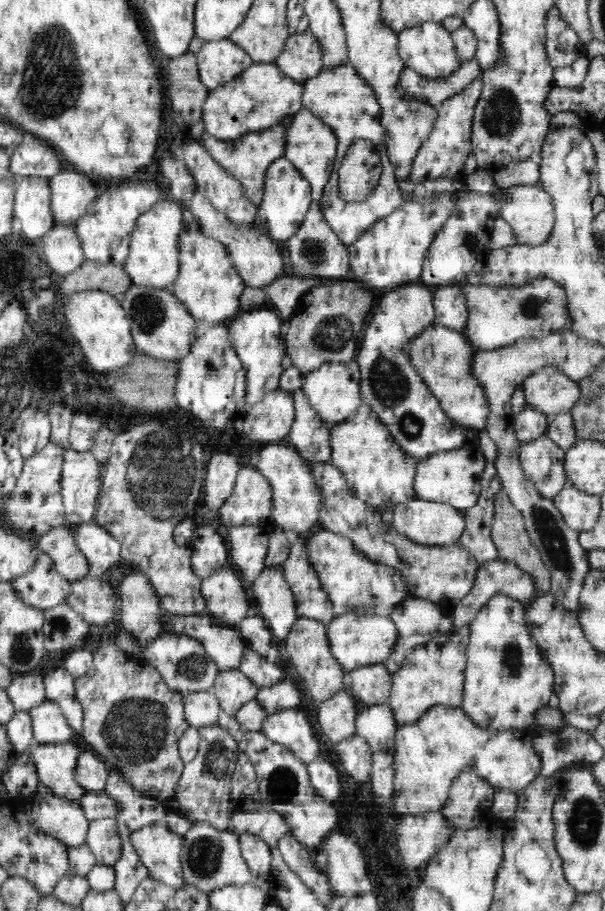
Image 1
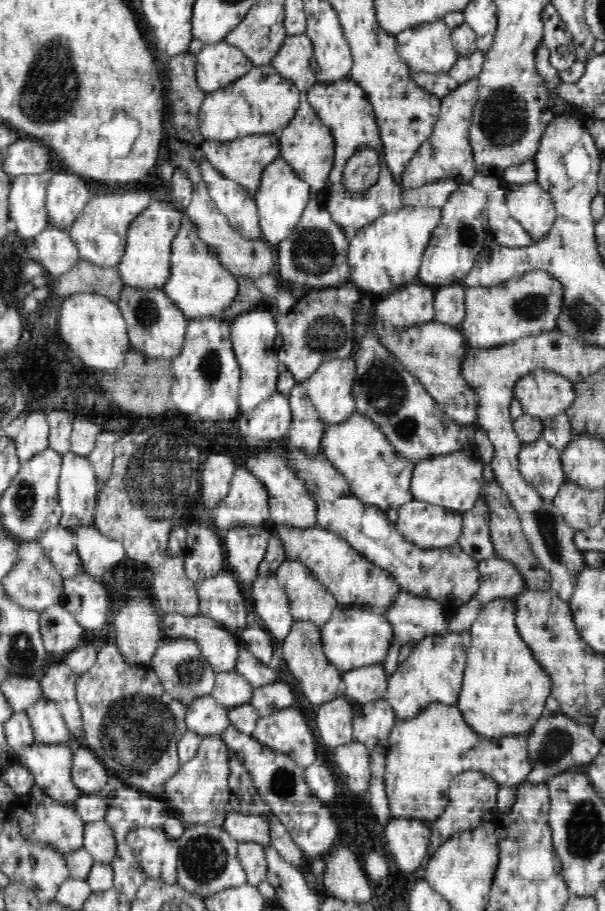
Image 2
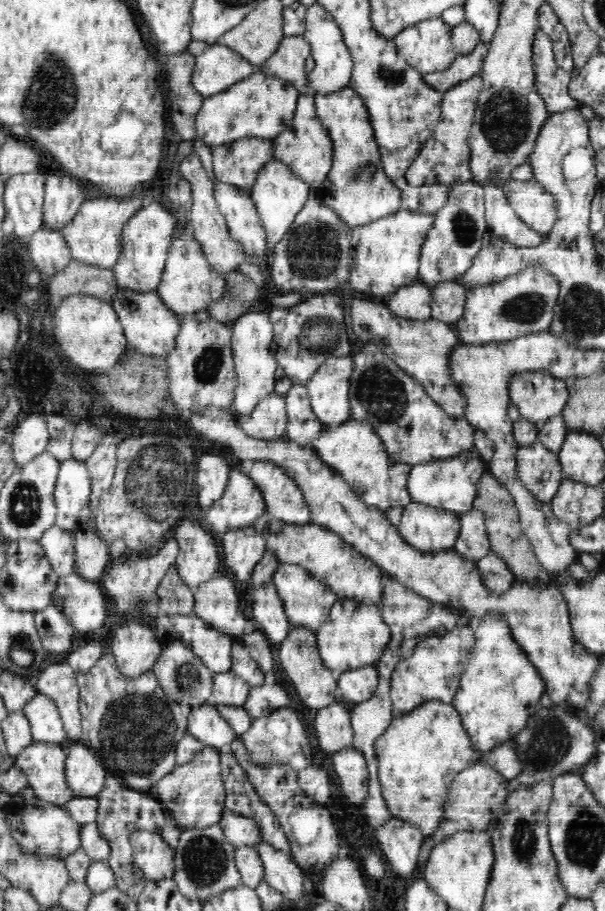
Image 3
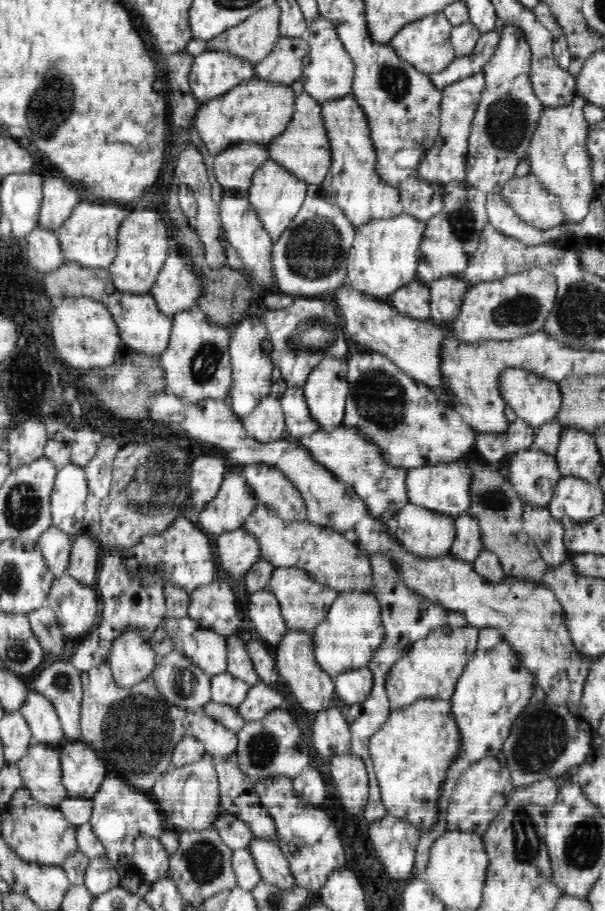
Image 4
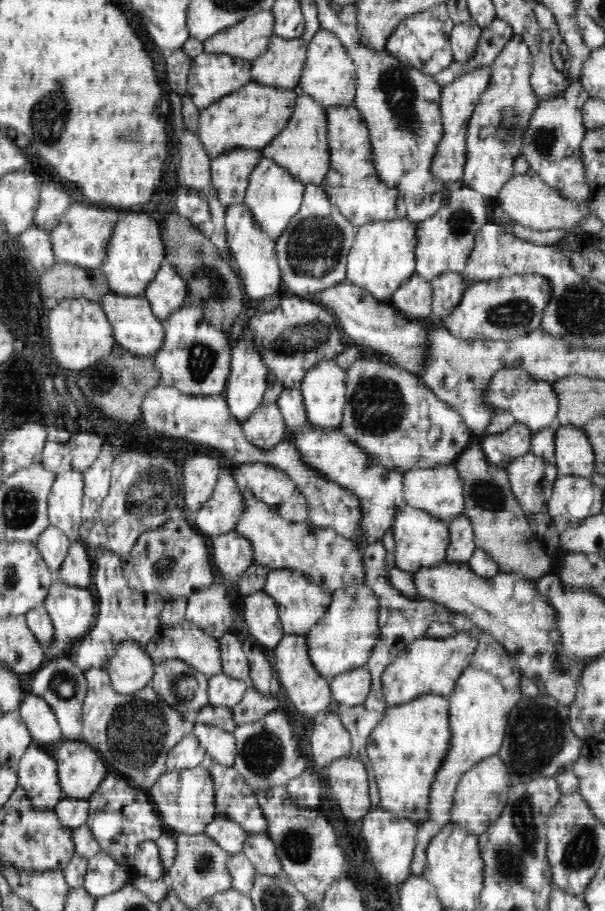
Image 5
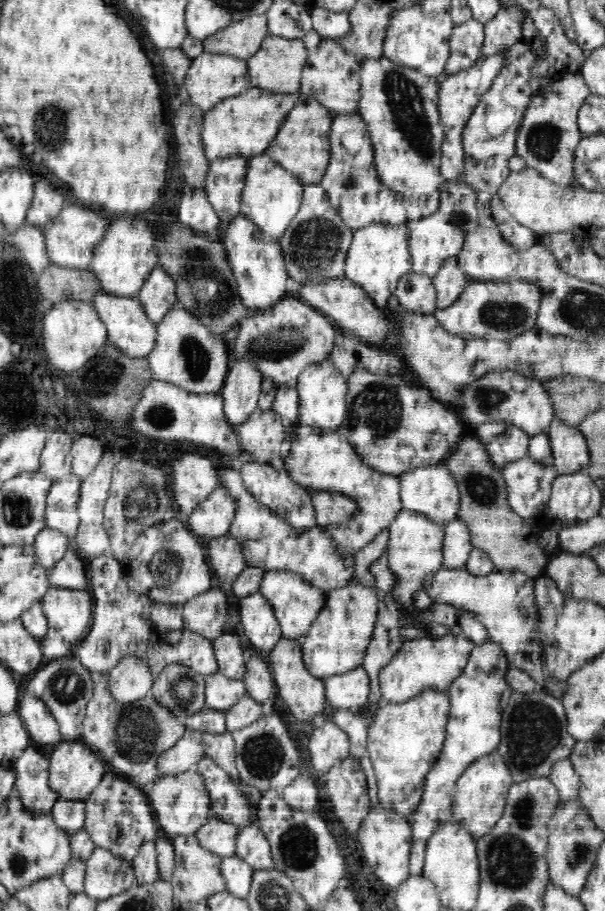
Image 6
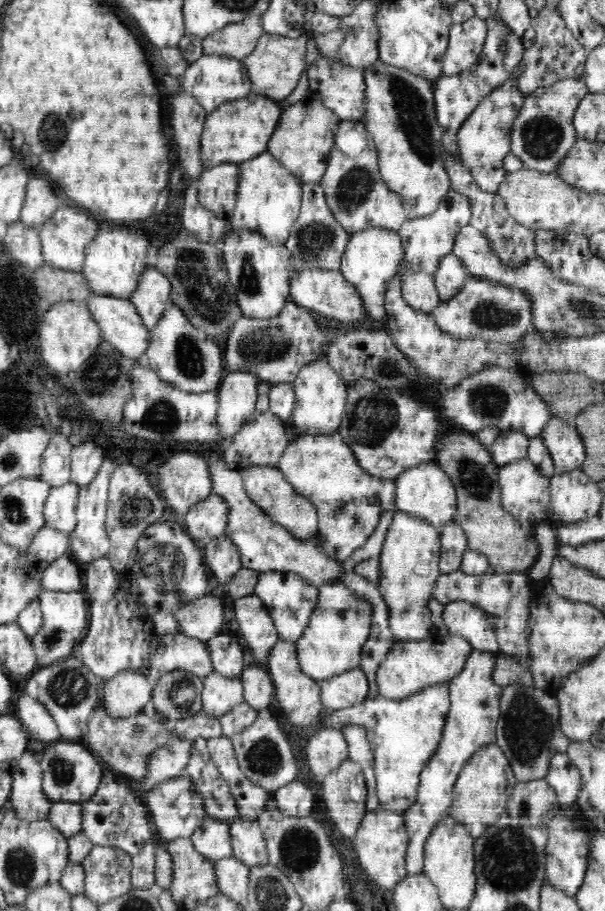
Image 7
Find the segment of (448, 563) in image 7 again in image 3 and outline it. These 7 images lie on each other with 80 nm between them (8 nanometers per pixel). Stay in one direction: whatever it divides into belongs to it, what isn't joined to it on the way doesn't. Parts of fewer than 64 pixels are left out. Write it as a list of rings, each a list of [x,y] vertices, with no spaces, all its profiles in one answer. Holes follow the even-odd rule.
[[[473,508],[459,514],[459,521],[461,529],[454,547],[462,556],[479,561],[491,552],[485,515]]]

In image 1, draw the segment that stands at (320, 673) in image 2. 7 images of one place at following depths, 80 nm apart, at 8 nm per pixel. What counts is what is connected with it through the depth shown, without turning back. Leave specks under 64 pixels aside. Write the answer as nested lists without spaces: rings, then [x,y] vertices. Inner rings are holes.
[[[298,617],[292,626],[292,631],[285,640],[292,665],[291,670],[298,672],[298,676],[304,680],[308,692],[316,702],[328,700],[338,690],[345,688],[343,679],[346,671],[333,658],[332,651],[329,648],[327,626],[324,623]]]

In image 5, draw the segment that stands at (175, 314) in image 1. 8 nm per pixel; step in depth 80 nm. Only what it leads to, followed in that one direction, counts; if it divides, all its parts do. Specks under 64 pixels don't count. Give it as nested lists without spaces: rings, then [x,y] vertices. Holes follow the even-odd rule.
[[[111,292],[103,296],[100,303],[109,324],[112,325],[116,344],[138,356],[154,356],[161,349],[165,337],[165,323],[155,317],[149,300],[144,294],[132,297]]]

